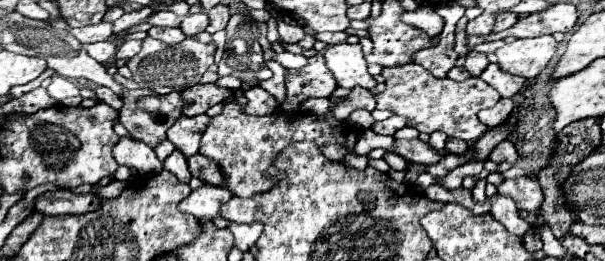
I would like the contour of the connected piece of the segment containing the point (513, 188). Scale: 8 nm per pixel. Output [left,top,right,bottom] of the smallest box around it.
[497,176,543,214]

